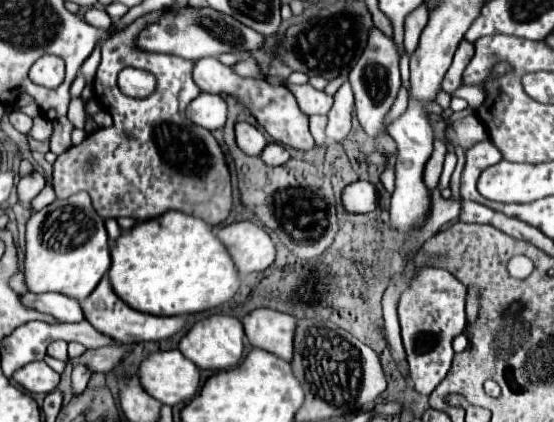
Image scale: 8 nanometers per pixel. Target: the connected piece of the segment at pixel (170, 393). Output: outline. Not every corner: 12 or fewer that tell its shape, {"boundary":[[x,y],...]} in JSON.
{"boundary":[[179,350],[153,352],[139,382],[175,406],[197,394],[199,370]]}

